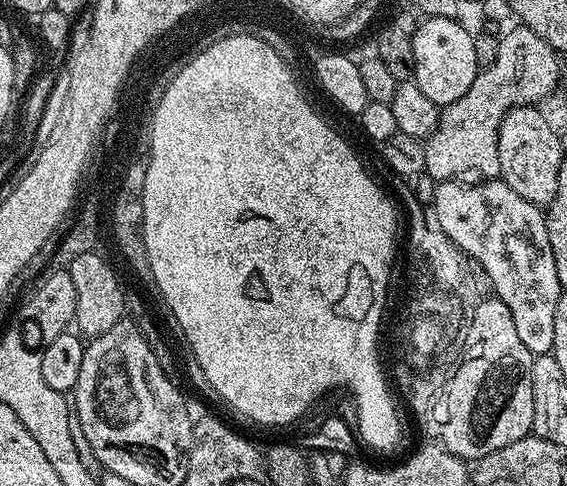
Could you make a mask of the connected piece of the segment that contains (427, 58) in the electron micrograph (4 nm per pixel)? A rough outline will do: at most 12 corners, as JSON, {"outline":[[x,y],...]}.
{"outline":[[459,20],[416,26],[414,78],[441,107],[470,91],[473,34]]}

